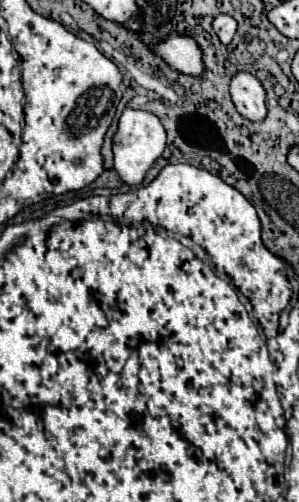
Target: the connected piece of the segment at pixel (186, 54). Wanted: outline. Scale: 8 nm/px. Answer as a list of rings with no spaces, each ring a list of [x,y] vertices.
[[[171,33],[165,41],[161,41],[153,49],[161,59],[165,59],[179,73],[187,73],[187,75],[203,73],[201,49],[197,47],[197,43],[191,37]]]

